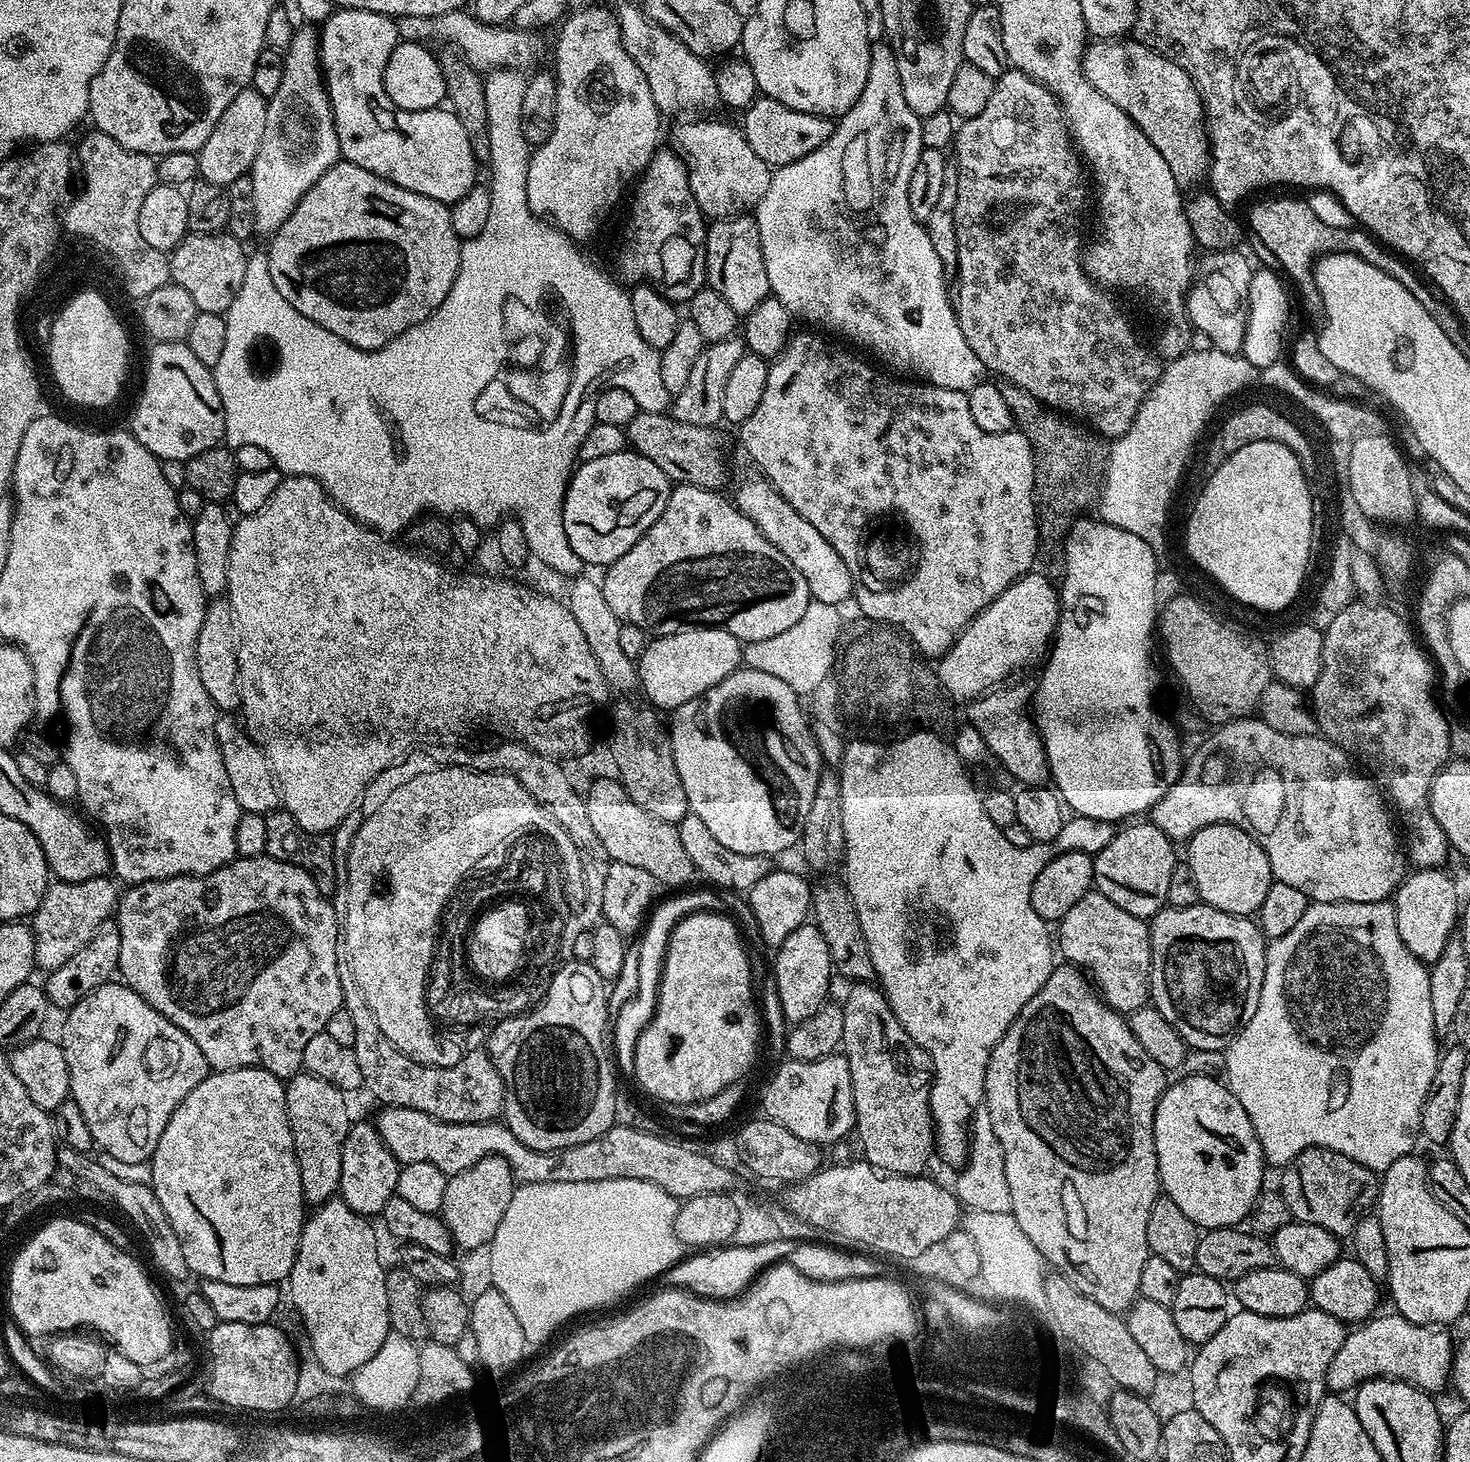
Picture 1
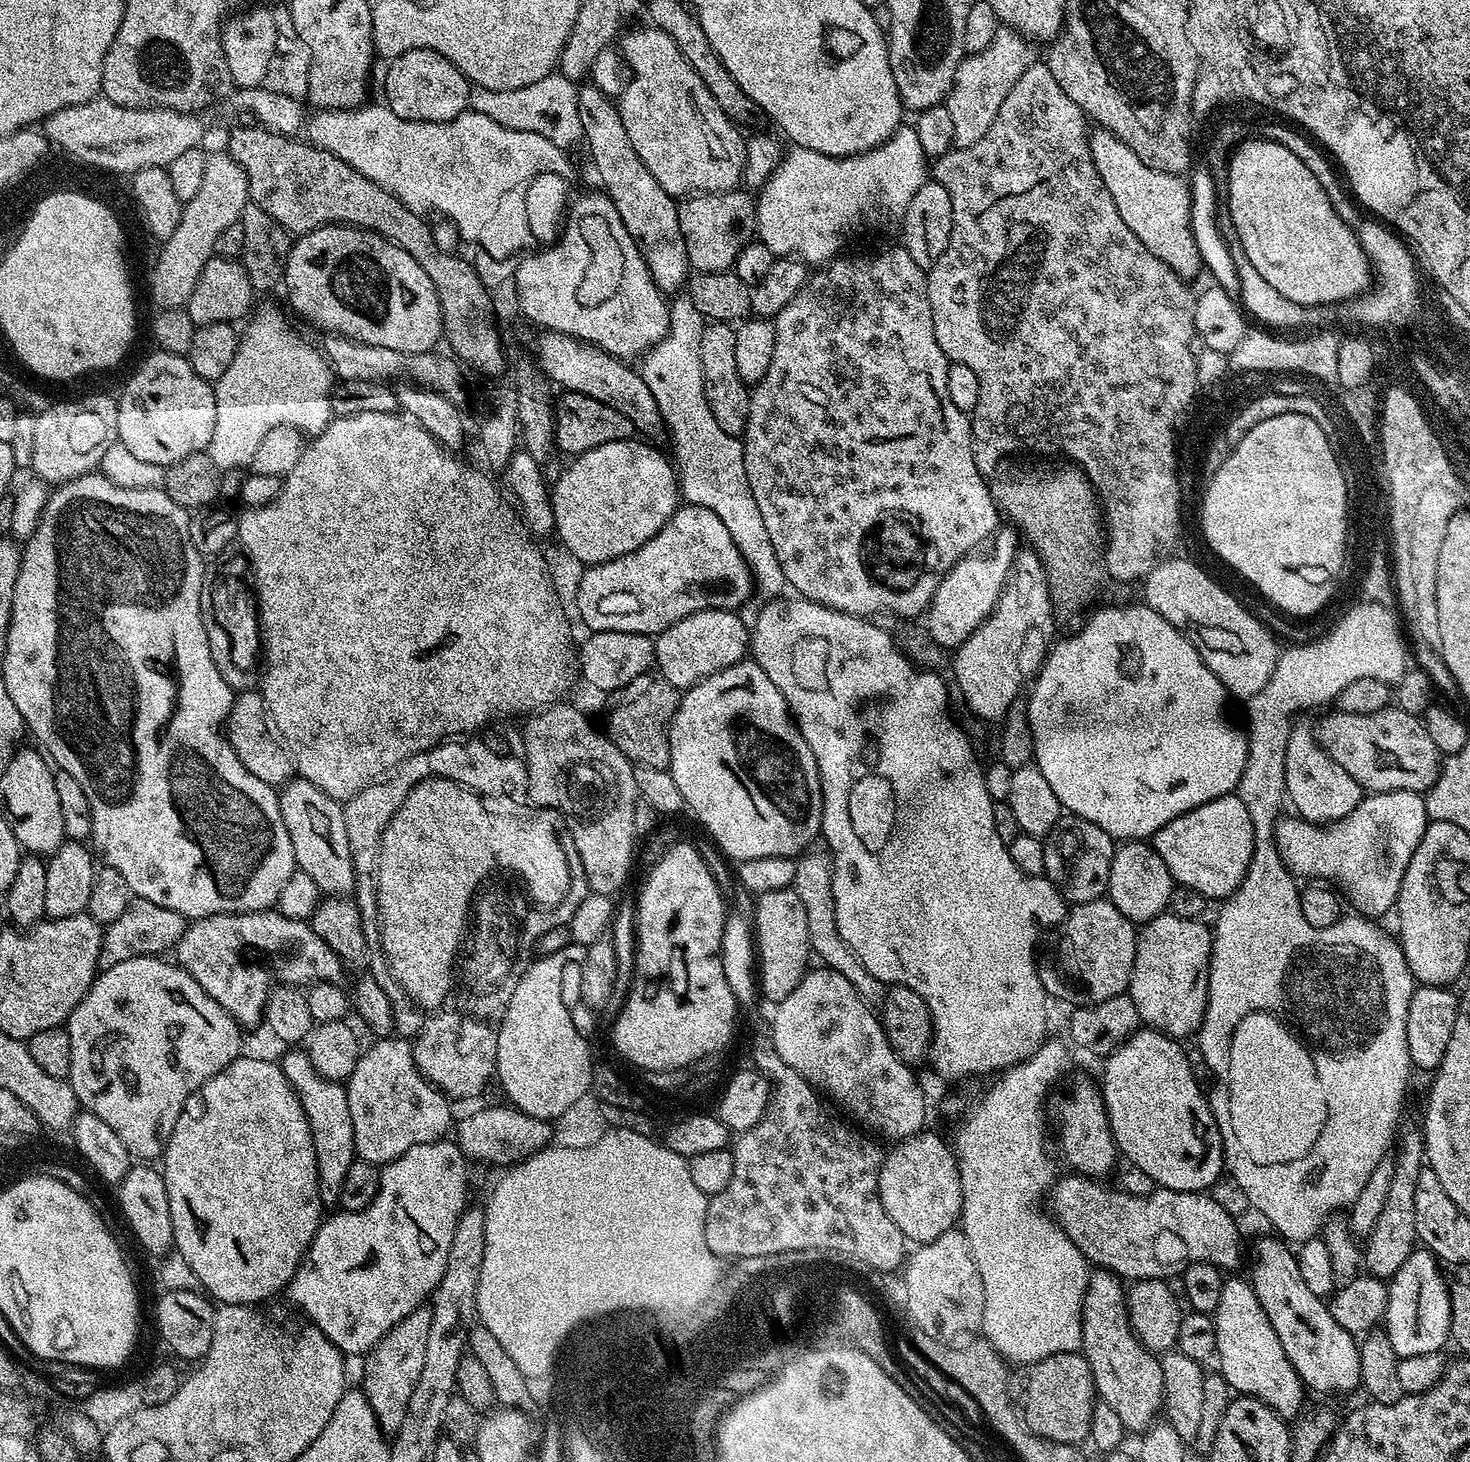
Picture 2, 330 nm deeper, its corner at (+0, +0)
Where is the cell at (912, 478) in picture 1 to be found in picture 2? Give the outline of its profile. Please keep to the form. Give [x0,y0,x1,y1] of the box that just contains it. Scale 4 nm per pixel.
[742,246,1002,618]

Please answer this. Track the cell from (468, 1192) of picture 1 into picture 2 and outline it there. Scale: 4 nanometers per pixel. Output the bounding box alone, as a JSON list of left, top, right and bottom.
[363,1307,431,1434]

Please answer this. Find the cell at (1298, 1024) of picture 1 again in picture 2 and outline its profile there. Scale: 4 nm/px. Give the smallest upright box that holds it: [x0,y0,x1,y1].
[1198,796,1414,1242]

